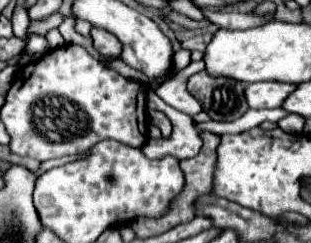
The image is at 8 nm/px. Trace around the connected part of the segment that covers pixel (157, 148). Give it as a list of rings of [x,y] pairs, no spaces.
[[[154,92],[148,94],[148,108],[152,110],[160,110],[164,112],[174,126],[172,138],[168,140],[148,140],[142,146],[142,152],[146,154],[146,158],[164,158],[164,156],[174,156],[180,160],[188,160],[194,158],[200,152],[202,140],[194,128],[194,122],[188,114],[174,110],[172,106],[168,106],[166,102],[162,102]]]

